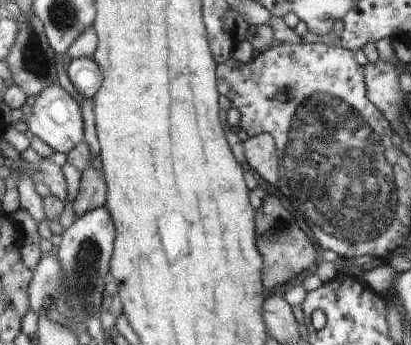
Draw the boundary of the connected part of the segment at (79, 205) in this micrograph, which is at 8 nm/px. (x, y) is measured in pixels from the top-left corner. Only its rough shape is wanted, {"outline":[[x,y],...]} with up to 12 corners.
{"outline":[[102,169],[81,173],[73,203],[76,217],[106,205]]}

